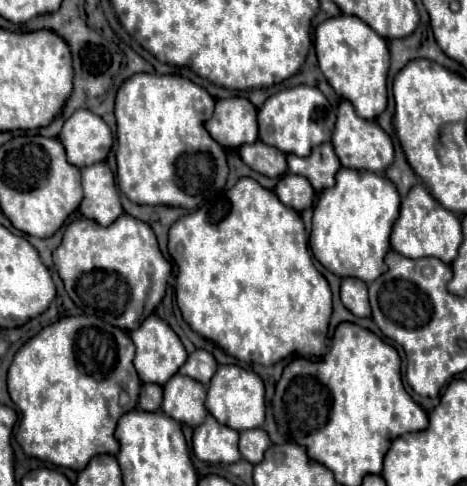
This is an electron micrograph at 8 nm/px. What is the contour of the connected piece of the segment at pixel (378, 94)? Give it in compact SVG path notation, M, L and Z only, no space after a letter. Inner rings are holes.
M341 14L329 18L315 30L315 50L321 72L335 92L355 106L359 116L375 120L387 108L389 48L373 28L367 28L367 24L363 24L357 16Z

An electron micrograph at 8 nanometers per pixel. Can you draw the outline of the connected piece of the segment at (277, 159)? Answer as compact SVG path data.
M257 140L255 144L243 144L239 148L239 154L249 168L253 168L253 170L257 170L265 176L275 178L275 176L281 176L287 170L285 154L279 152L273 146L263 144L261 140Z

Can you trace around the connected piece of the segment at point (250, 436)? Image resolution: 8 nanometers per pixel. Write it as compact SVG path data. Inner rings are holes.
M251 428L251 432L241 432L239 450L245 460L257 464L259 460L263 460L263 452L269 448L269 444L269 434L263 428Z

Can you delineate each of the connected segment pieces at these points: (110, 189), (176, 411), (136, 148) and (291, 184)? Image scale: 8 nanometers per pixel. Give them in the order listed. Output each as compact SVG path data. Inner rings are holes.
M99 162L83 168L81 174L85 198L79 206L79 212L85 218L99 222L101 226L109 226L115 218L123 214L111 168L107 166L107 162Z
M175 374L163 386L161 410L173 420L195 428L207 416L205 398L207 398L207 388L203 384L199 384L197 380L191 380L189 376Z
M135 74L127 78L115 96L117 118L117 182L121 192L135 204L149 206L179 206L197 208L207 192L221 190L227 180L227 154L225 148L207 132L215 98L195 82L175 74Z
M285 174L275 186L275 194L283 200L283 204L295 208L297 212L303 212L313 204L313 188L305 176Z

